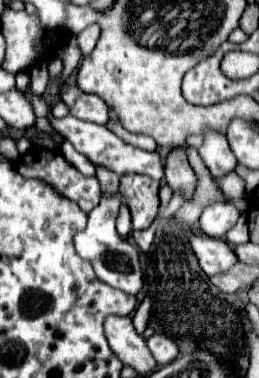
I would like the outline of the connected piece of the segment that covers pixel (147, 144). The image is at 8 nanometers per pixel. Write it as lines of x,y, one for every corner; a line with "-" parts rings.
107,122
107,128
111,128
115,134
119,134
119,138
123,138
127,144
131,144
131,146
135,146
135,148
141,148
141,150
149,150
149,152
153,152
155,148
157,148
157,144
155,144
155,140
151,138
151,136
145,136
145,134
133,134
133,132
127,132
121,124
117,124
117,122

